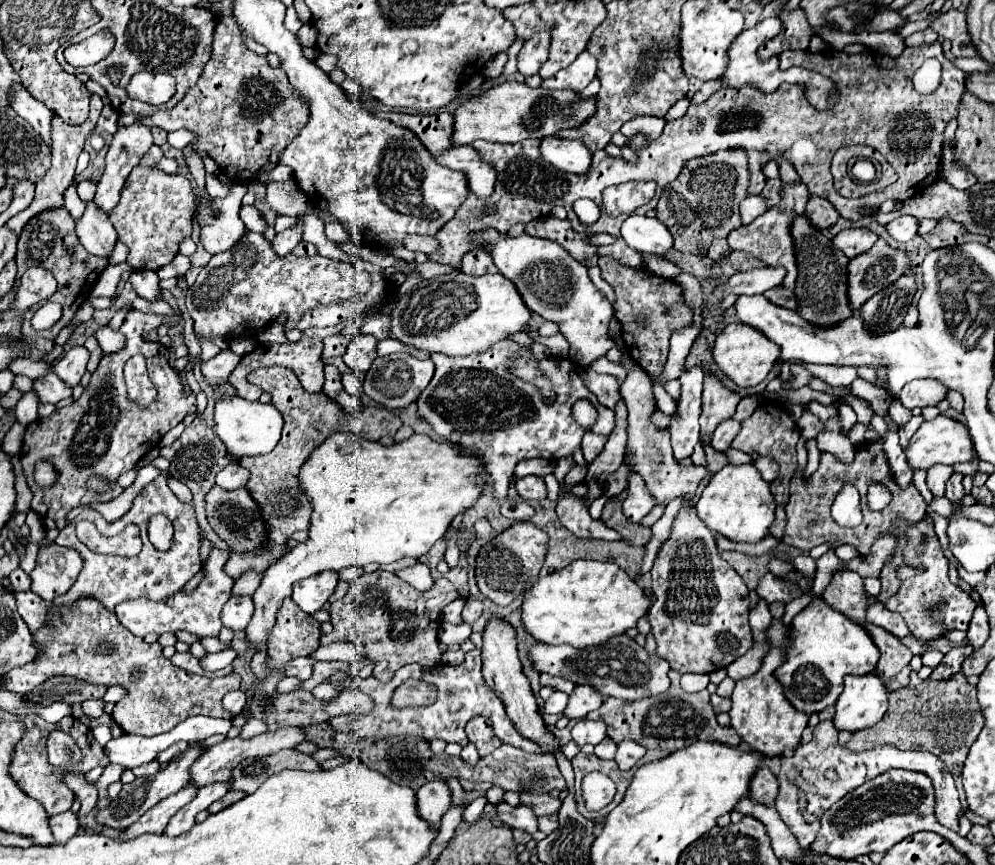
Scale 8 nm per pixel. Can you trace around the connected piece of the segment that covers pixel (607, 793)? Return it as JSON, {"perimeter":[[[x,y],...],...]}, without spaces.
{"perimeter":[[[590,772],[582,784],[582,796],[586,800],[588,810],[600,810],[612,802],[612,794],[616,794],[616,784],[602,772]]]}

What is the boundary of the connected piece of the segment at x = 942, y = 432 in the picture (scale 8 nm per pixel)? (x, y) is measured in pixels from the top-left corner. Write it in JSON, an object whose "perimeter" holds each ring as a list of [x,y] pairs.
{"perimeter":[[[944,414],[936,416],[930,422],[922,422],[918,432],[910,440],[906,456],[908,456],[908,462],[910,462],[910,466],[914,470],[916,468],[928,470],[930,466],[934,466],[938,462],[954,466],[956,462],[974,462],[974,460],[978,460],[976,450],[974,450],[974,442],[972,442],[972,436],[970,436],[970,430],[962,422],[952,420],[952,418],[944,416]]]}

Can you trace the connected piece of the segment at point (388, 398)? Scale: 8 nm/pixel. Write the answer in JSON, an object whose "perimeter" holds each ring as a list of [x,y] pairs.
{"perimeter":[[[396,352],[396,354],[380,356],[380,358],[374,360],[374,366],[370,366],[370,370],[366,372],[362,388],[374,402],[378,402],[382,406],[404,408],[404,406],[418,400],[420,392],[432,380],[432,374],[434,374],[434,362],[432,360],[418,360],[410,354]]]}

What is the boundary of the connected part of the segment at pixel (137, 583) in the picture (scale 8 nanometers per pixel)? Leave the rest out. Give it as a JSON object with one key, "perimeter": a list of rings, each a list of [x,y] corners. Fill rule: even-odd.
{"perimeter":[[[158,476],[156,480],[152,480],[142,490],[142,494],[136,496],[132,508],[124,516],[120,516],[112,524],[102,526],[102,528],[124,528],[128,522],[136,522],[140,526],[140,536],[142,536],[142,544],[144,544],[142,552],[138,556],[132,556],[132,558],[100,556],[100,554],[92,552],[84,542],[80,542],[78,536],[76,536],[76,524],[80,520],[94,520],[94,514],[100,514],[100,512],[96,512],[94,508],[84,508],[64,530],[60,530],[60,536],[56,538],[56,542],[62,544],[62,546],[76,546],[76,550],[82,554],[82,560],[84,560],[84,568],[82,568],[76,584],[66,594],[58,596],[52,602],[56,608],[74,606],[82,598],[94,598],[108,610],[114,610],[120,602],[138,600],[138,598],[148,598],[148,600],[154,600],[154,602],[168,600],[172,594],[180,592],[182,586],[202,568],[202,562],[200,562],[200,556],[198,556],[200,528],[198,528],[198,522],[196,522],[196,516],[194,516],[194,506],[182,504],[176,498],[176,494],[168,488],[164,476]],[[154,514],[164,514],[174,524],[174,540],[172,540],[170,550],[160,552],[148,540],[146,526],[148,526],[150,516],[154,516]]]}

